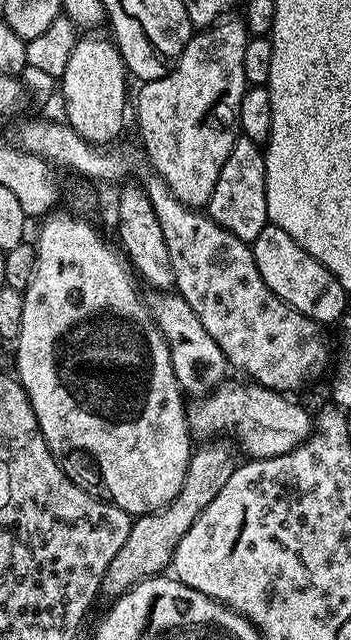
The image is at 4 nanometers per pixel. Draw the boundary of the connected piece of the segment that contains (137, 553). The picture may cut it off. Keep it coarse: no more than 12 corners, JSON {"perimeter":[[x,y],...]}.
{"perimeter":[[209,439],[189,454],[179,495],[134,520],[101,580],[122,597],[164,574],[179,539],[239,464]]}

